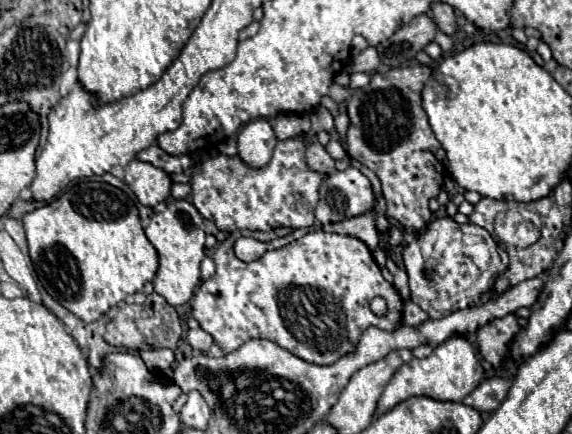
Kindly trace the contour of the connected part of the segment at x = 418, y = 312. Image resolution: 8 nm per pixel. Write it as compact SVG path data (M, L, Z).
M412 300L404 302L404 310L402 310L402 324L406 326L418 326L426 320L426 312L422 312L422 308L418 308Z

